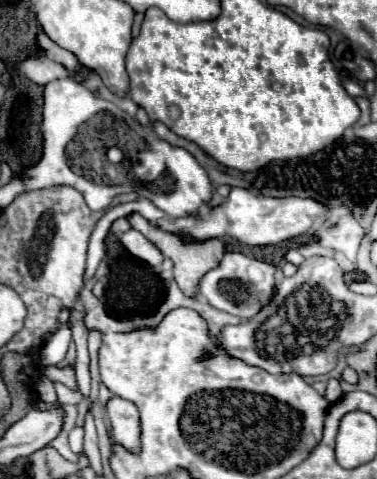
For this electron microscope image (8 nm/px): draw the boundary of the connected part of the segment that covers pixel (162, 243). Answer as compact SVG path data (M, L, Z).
M131 213L129 217L129 223L133 229L141 231L149 241L153 241L161 253L165 257L169 257L173 263L175 263L175 269L173 269L173 275L175 275L175 281L179 283L181 291L185 291L185 295L195 295L195 287L201 279L201 275L205 275L205 271L217 267L217 263L221 261L223 253L225 253L225 239L223 237L213 237L213 239L195 239L191 235L183 235L183 233L171 233L171 231L163 231L159 227L155 227L153 223L149 223L145 217L141 217L139 213Z

